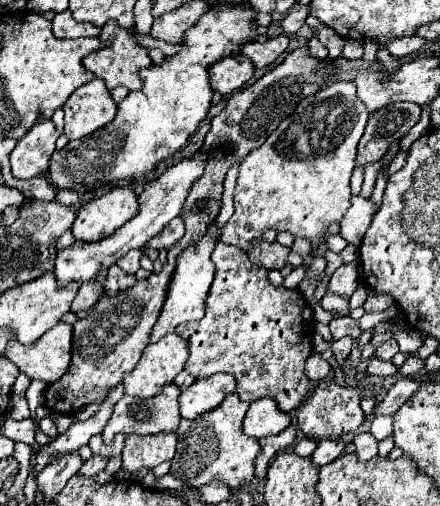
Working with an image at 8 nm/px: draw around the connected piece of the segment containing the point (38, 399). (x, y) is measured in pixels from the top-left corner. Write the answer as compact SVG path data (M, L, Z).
M32 380L30 388L26 390L26 400L30 404L31 418L35 424L35 430L39 428L36 422L36 408L42 404L42 396L44 396L44 390L46 390L46 382L40 382L40 380Z

